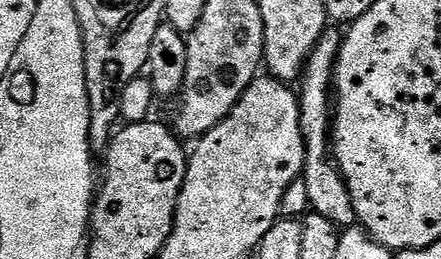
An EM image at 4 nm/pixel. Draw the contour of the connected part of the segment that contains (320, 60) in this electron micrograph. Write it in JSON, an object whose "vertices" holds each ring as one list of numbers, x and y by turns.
{"vertices":[[328,29,317,41,313,53,303,67,301,84,303,91,298,92,299,112,301,113,301,133,305,141,305,161,303,174,305,189,309,189,311,211,321,217,329,217,341,229,356,226,355,210,349,197,349,189,343,175,335,163,331,145,331,129,333,126,333,84,335,81,335,63,339,59,339,50,343,44,343,35]]}

